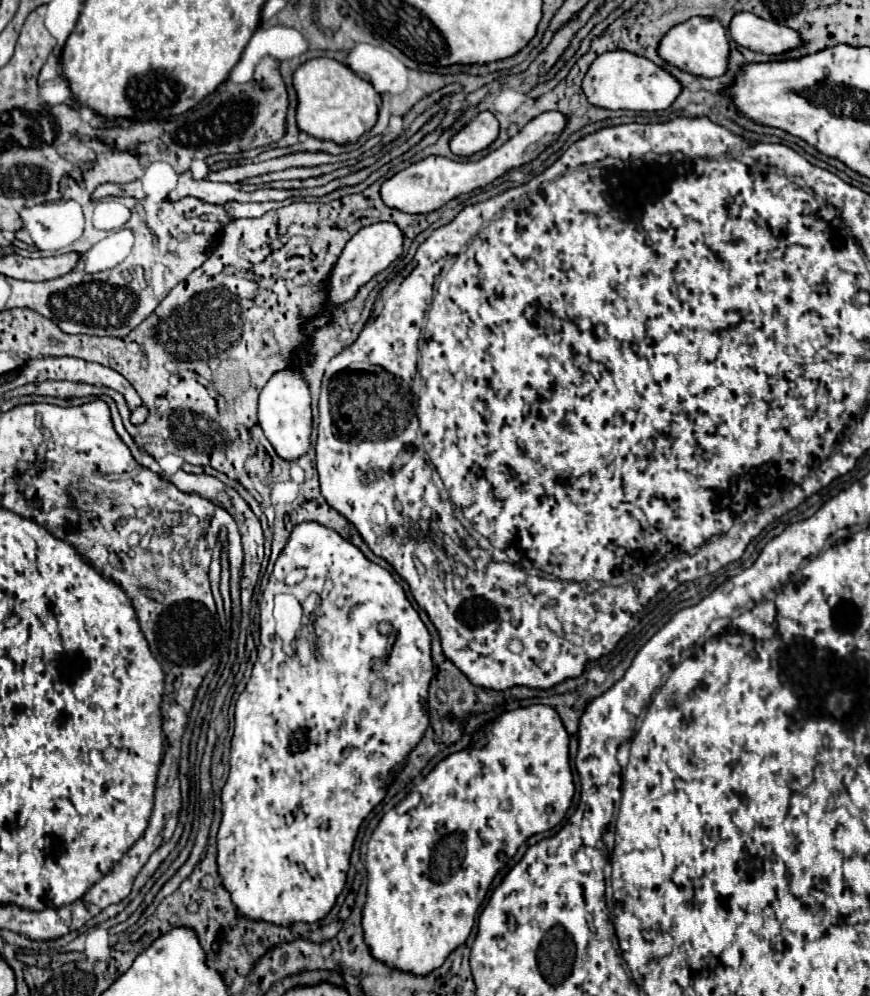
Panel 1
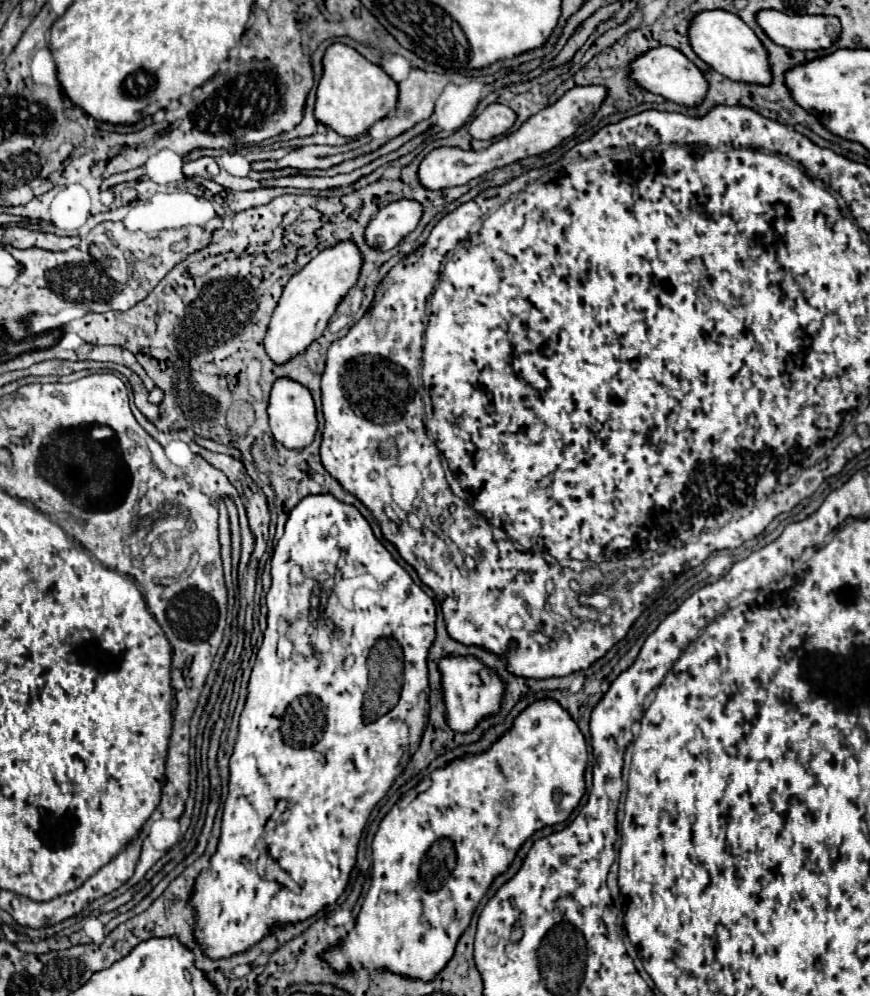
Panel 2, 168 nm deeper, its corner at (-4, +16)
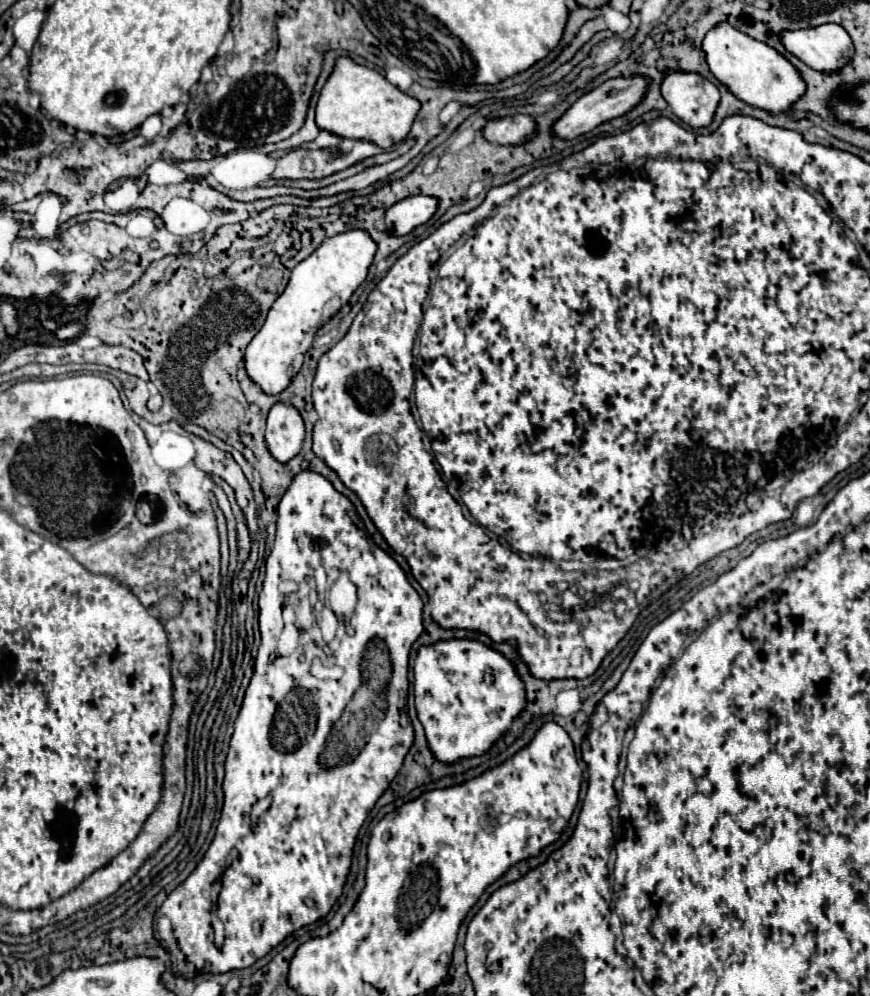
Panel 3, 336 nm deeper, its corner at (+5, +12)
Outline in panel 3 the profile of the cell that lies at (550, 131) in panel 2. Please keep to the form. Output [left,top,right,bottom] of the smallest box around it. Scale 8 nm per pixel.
[552,78,648,140]

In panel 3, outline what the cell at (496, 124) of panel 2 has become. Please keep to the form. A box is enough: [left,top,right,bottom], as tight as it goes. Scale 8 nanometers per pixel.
[482,114,536,144]

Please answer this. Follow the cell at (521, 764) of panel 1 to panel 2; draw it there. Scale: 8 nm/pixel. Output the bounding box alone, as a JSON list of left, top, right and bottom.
[321,700,587,980]

